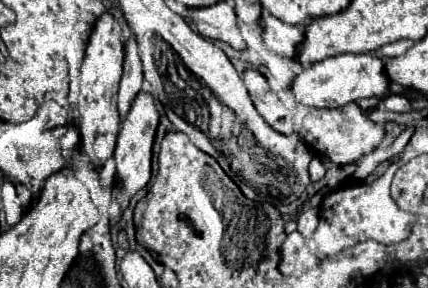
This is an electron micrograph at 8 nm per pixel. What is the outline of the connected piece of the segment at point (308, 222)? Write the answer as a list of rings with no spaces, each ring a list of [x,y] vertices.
[[[306,209],[304,213],[300,213],[298,217],[298,231],[304,235],[304,237],[310,237],[314,233],[318,225],[318,215],[314,209]]]

